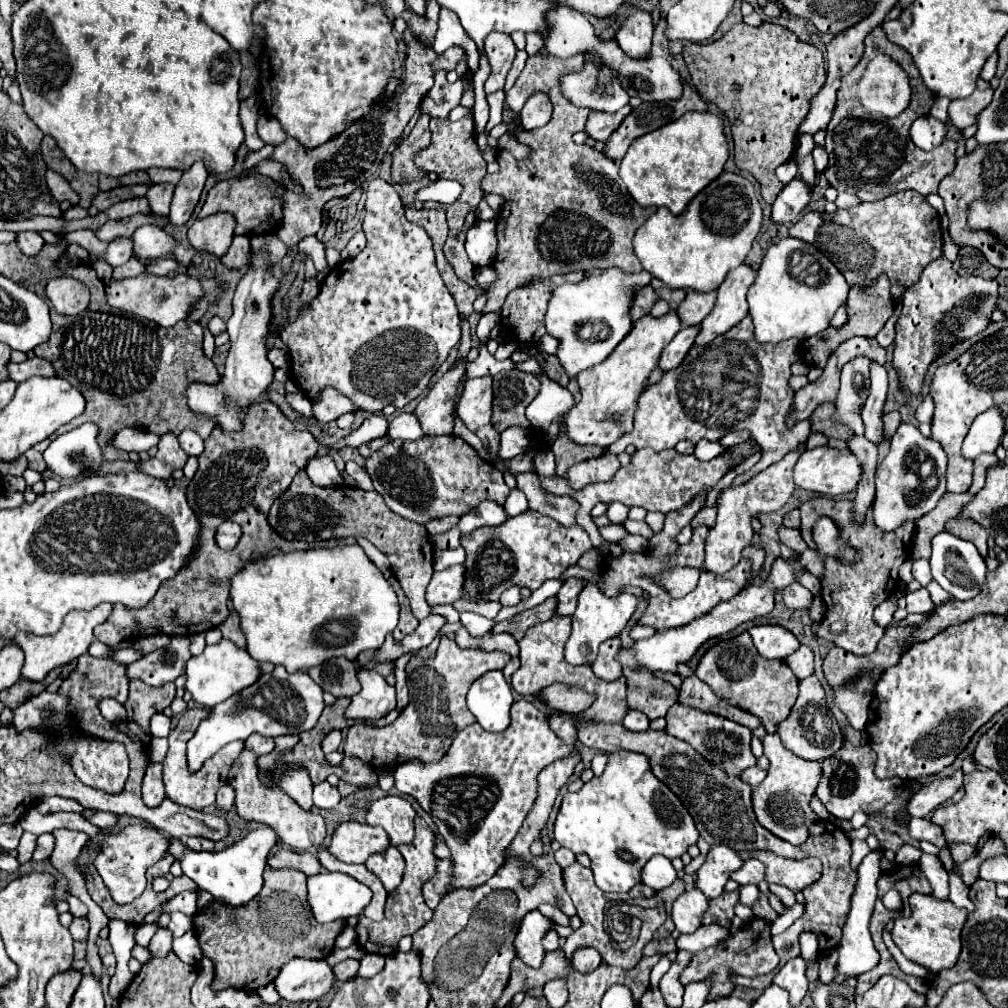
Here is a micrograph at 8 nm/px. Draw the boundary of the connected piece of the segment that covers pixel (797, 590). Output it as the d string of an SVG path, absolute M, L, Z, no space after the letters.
M791 582L783 590L783 602L791 610L805 610L805 608L809 608L811 600L813 600L813 594L805 586L801 586L799 582Z

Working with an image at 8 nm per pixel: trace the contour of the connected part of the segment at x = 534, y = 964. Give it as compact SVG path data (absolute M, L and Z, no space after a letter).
M529 912L521 920L521 926L515 934L513 948L519 960L523 960L531 968L539 968L545 958L545 948L541 944L541 938L551 930L551 922L539 914L539 912Z

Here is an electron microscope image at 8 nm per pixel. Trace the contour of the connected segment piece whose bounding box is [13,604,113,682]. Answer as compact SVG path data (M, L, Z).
M99 604L97 608L89 610L89 612L69 612L69 616L65 616L59 632L51 634L51 636L33 636L33 634L25 634L19 632L13 638L13 644L17 644L25 653L25 661L21 670L21 677L33 682L41 682L53 668L65 666L73 660L77 660L81 654L87 652L89 644L93 642L93 628L101 622L107 620L107 616L111 614L113 604Z

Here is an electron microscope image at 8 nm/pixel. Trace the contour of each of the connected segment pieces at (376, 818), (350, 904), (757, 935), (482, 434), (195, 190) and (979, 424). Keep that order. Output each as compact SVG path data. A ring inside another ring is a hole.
M385 796L375 800L367 810L367 824L381 826L393 846L413 840L413 806L401 796Z
M321 872L307 878L307 902L319 924L359 916L371 902L371 890L351 876Z
M753 918L737 934L729 934L715 948L707 948L707 950L695 952L691 956L691 962L687 964L687 968L681 972L679 982L683 986L687 986L691 982L711 980L713 984L711 984L707 1000L717 1000L717 998L725 998L725 996L729 996L733 992L735 984L731 982L731 974L737 974L737 976L761 976L761 974L769 974L779 964L779 956L775 954L775 950L771 946L771 932L769 930L771 928L761 928L759 926L759 918Z
M491 376L469 378L457 402L457 416L473 434L485 440L485 446L489 448L489 452L493 452L493 460L499 460L497 458L499 432L491 426L491 402L493 402Z
M193 164L189 170L183 172L179 184L175 186L171 210L167 214L171 226L183 226L189 220L195 204L199 202L205 180L207 180L207 172L203 164Z
M995 408L977 416L963 442L963 456L975 460L983 452L995 452L1003 438L1003 420L1005 418Z

